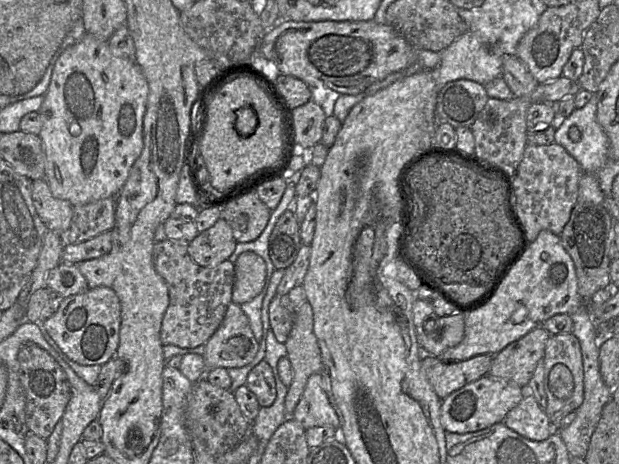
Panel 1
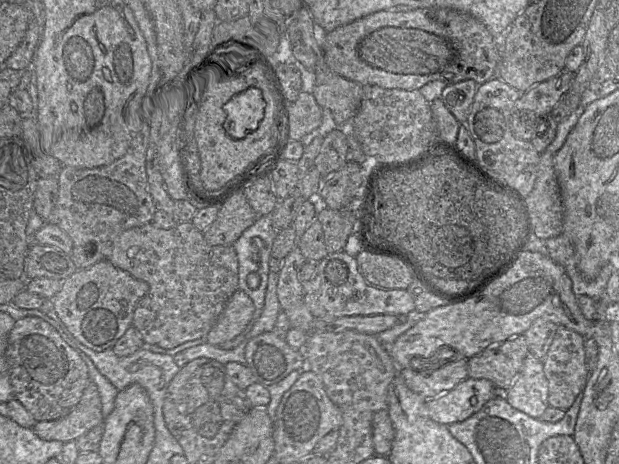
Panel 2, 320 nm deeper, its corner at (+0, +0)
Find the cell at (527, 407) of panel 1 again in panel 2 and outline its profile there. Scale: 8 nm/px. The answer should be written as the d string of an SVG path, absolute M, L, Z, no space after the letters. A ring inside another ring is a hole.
M528 352L517 378L504 397L514 409L540 419L549 407L543 362Z

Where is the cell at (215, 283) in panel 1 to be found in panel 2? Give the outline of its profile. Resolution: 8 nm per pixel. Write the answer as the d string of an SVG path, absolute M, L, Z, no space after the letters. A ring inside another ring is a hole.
M191 221L179 222L170 229L157 228L148 223L125 230L113 240L111 253L106 259L149 285L147 294L135 308L132 326L139 331L145 344L164 349L207 336L227 301L238 289L238 258L233 246L208 244L203 232Z

